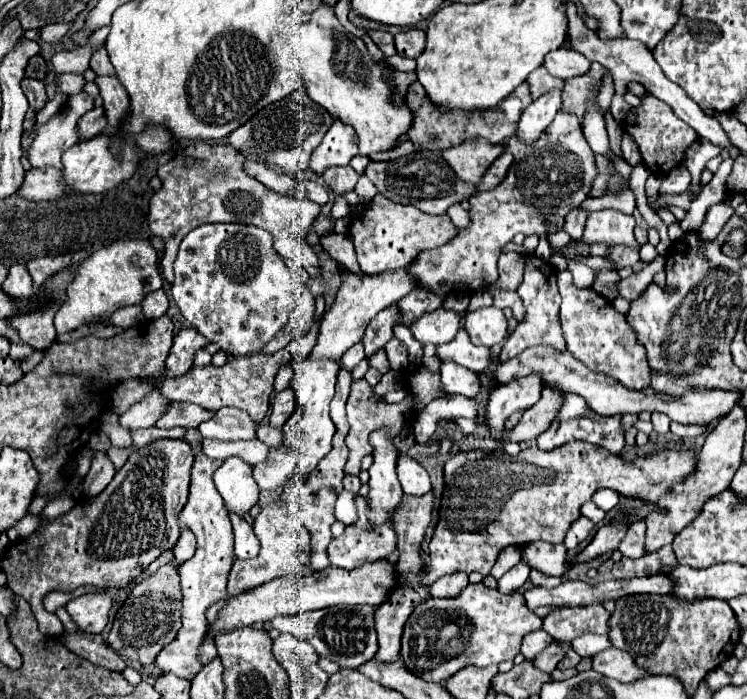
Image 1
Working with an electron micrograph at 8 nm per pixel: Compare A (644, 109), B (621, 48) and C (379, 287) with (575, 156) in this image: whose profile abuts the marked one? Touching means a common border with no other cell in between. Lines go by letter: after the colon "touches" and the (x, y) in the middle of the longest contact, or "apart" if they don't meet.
A: apart
B: apart
C: touches (411, 275)

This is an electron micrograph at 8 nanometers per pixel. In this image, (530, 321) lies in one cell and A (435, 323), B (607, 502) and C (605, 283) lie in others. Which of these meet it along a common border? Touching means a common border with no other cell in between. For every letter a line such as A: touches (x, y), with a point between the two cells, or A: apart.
A: apart
B: apart
C: apart

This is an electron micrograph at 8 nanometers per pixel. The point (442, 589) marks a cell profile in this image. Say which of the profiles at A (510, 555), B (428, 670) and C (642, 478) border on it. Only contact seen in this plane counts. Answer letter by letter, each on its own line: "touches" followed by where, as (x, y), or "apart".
A: apart
B: touches (451, 597)
C: touches (449, 574)

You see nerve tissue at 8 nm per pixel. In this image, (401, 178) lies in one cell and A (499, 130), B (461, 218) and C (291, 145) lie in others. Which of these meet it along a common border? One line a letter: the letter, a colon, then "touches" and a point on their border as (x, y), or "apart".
A: touches (432, 150)
B: touches (451, 205)
C: apart

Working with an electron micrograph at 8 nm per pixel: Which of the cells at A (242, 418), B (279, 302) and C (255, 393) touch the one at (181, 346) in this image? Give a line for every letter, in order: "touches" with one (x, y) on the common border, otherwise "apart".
A: apart
B: touches (200, 333)
C: touches (181, 374)

